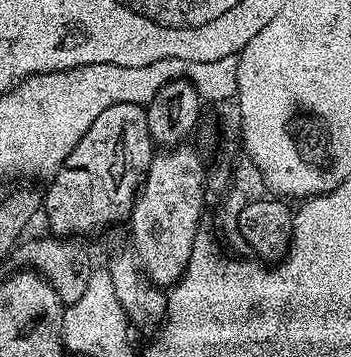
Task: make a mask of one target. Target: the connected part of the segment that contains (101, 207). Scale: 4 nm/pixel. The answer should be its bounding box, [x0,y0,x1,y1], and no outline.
[43,104,154,236]

